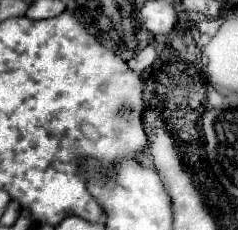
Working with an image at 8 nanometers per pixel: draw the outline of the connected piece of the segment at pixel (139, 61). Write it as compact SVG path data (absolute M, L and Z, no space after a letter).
M147 45L141 53L137 53L133 59L133 69L135 71L145 71L147 67L151 67L153 65L153 61L155 61L155 57L157 57L157 51L155 51L155 47L153 45Z

